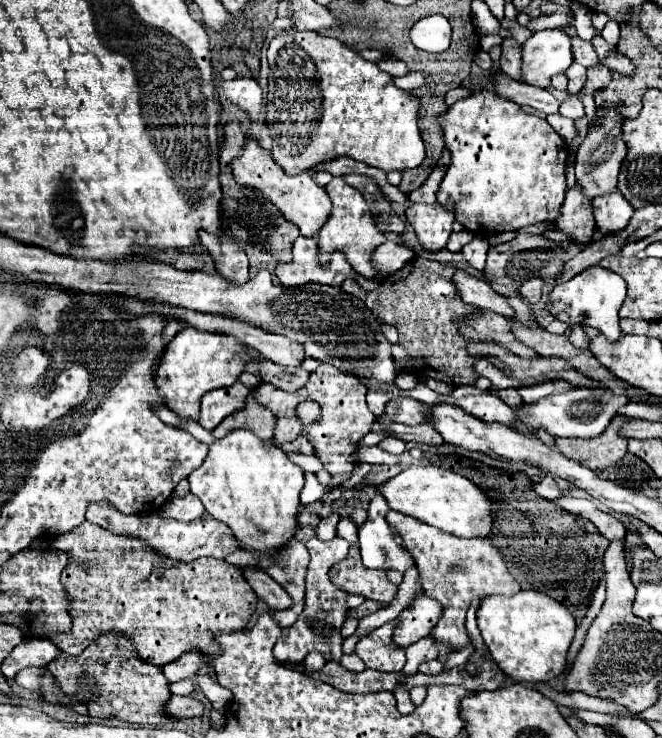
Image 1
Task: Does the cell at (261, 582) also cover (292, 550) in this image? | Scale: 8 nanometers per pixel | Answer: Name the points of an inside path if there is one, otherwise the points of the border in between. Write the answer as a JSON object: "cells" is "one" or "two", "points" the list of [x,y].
{"cells":"two","points":[[240,568],[259,566],[291,596],[291,607],[285,610],[273,611]]}

